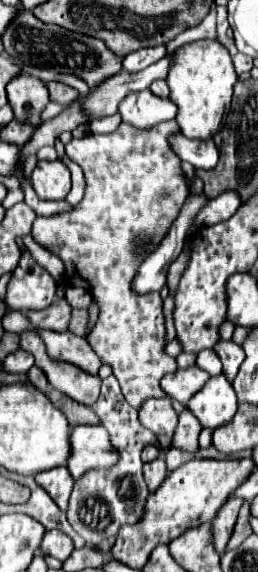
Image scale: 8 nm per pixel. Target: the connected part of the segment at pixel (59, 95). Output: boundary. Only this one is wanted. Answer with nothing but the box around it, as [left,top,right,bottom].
[48,82,80,104]

